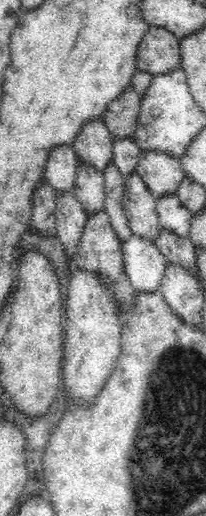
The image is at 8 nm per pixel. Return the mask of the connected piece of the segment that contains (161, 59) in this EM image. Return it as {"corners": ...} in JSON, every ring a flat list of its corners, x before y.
{"corners":[[150,26,136,54,137,70,160,75,178,69,181,60,179,41,166,28]]}

